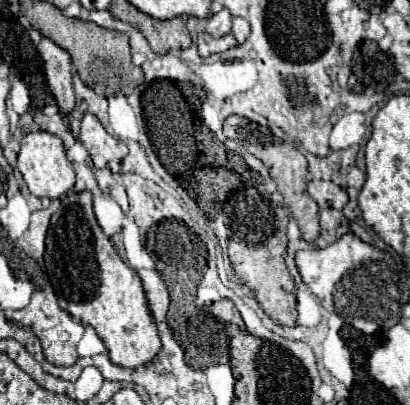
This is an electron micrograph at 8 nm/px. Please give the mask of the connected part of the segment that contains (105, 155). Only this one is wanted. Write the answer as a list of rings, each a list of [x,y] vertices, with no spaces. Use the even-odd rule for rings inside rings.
[[[85,113],[81,119],[81,133],[79,133],[79,141],[87,147],[87,151],[91,153],[91,159],[95,163],[95,167],[105,167],[111,161],[119,163],[125,155],[127,155],[127,145],[115,137],[111,137],[101,121],[91,115]]]

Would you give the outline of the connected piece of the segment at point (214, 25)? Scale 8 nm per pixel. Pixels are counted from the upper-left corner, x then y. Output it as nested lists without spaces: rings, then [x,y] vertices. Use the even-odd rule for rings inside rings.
[[[221,9],[219,13],[215,13],[213,17],[207,19],[205,29],[211,37],[223,37],[223,35],[231,33],[231,13],[227,9]]]

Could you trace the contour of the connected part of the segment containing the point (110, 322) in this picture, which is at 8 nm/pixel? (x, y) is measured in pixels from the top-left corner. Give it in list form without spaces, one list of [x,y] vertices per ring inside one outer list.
[[[67,191],[61,197],[61,207],[53,213],[45,239],[45,267],[59,307],[97,331],[113,363],[135,369],[157,355],[161,341],[143,283],[137,271],[123,263],[111,239],[99,227],[89,191]]]

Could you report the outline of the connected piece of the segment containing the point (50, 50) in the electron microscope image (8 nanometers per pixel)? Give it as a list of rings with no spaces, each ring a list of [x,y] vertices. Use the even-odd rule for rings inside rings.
[[[47,37],[41,39],[37,49],[39,49],[43,63],[45,63],[47,85],[51,89],[51,93],[55,95],[59,113],[63,115],[63,119],[69,127],[71,111],[75,107],[75,93],[73,93],[73,83],[71,83],[71,57],[65,49],[55,45]]]

